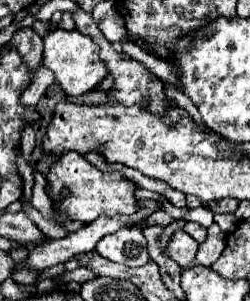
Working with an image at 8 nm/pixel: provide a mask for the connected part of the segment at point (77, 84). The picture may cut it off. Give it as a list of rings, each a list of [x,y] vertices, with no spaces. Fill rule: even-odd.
[[[56,28],[44,36],[44,58],[42,64],[54,74],[56,84],[68,94],[68,96],[78,96],[84,94],[92,88],[96,88],[104,78],[106,78],[106,66],[98,56],[98,46],[78,30],[62,30]]]

